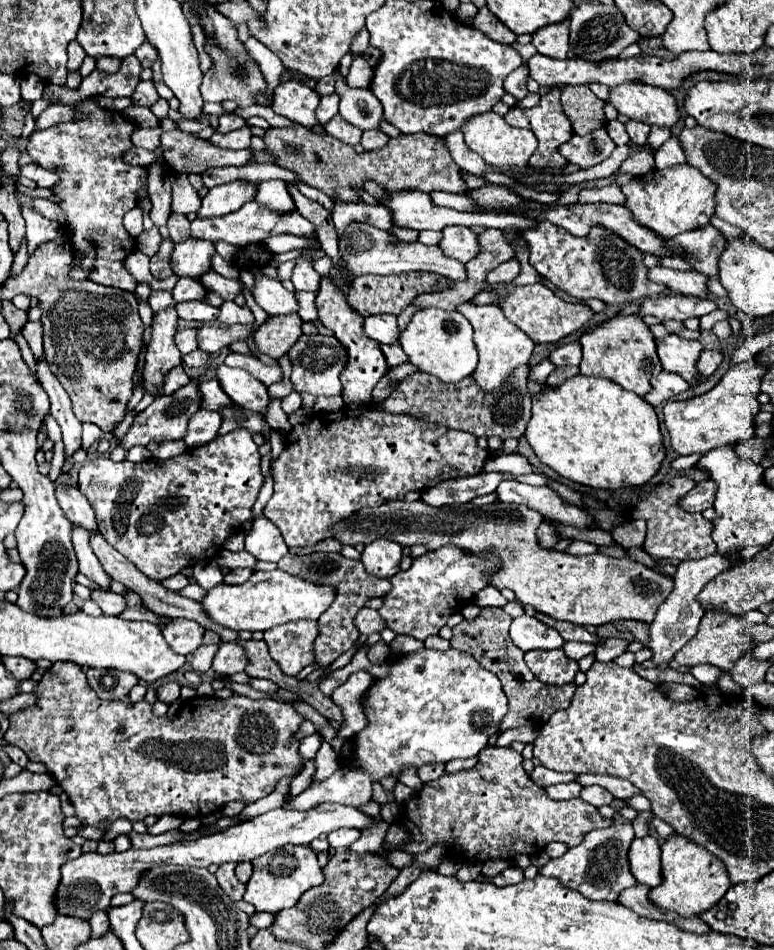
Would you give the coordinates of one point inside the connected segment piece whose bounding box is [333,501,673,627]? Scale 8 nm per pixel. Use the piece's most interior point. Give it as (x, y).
(592, 589)

